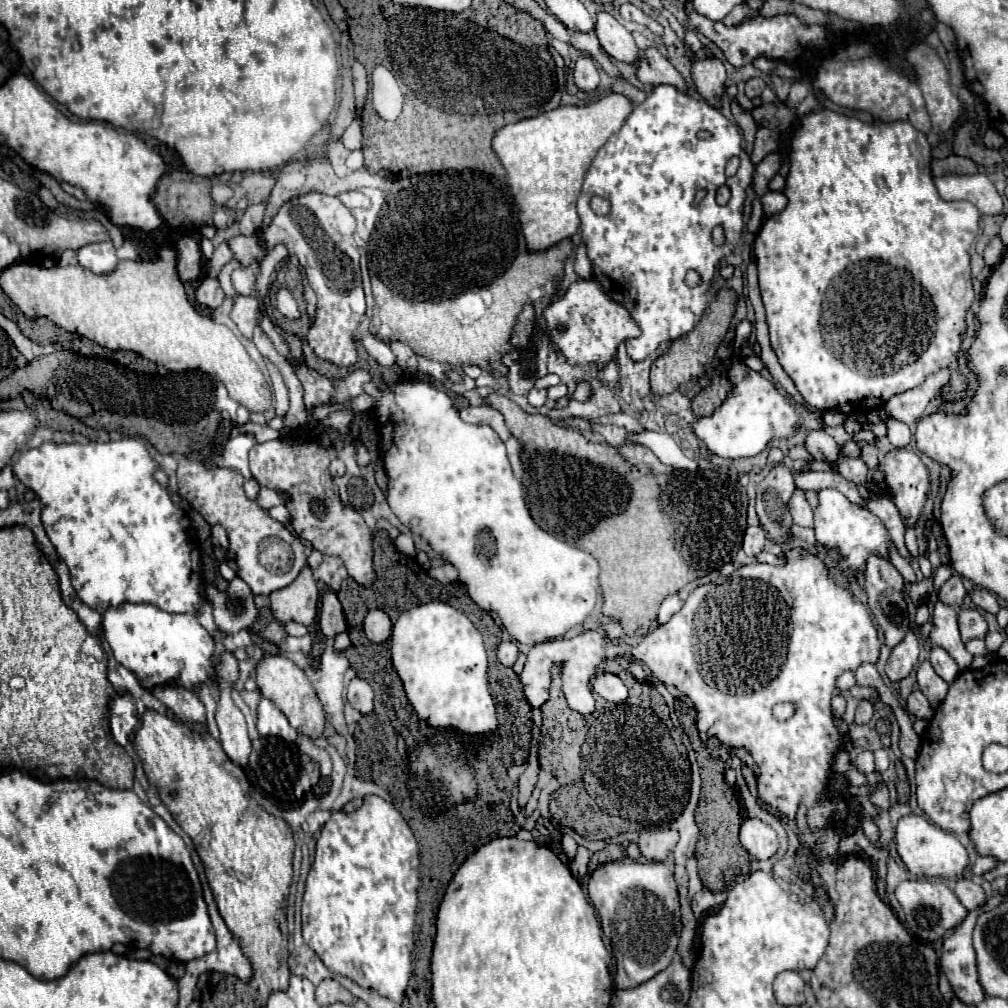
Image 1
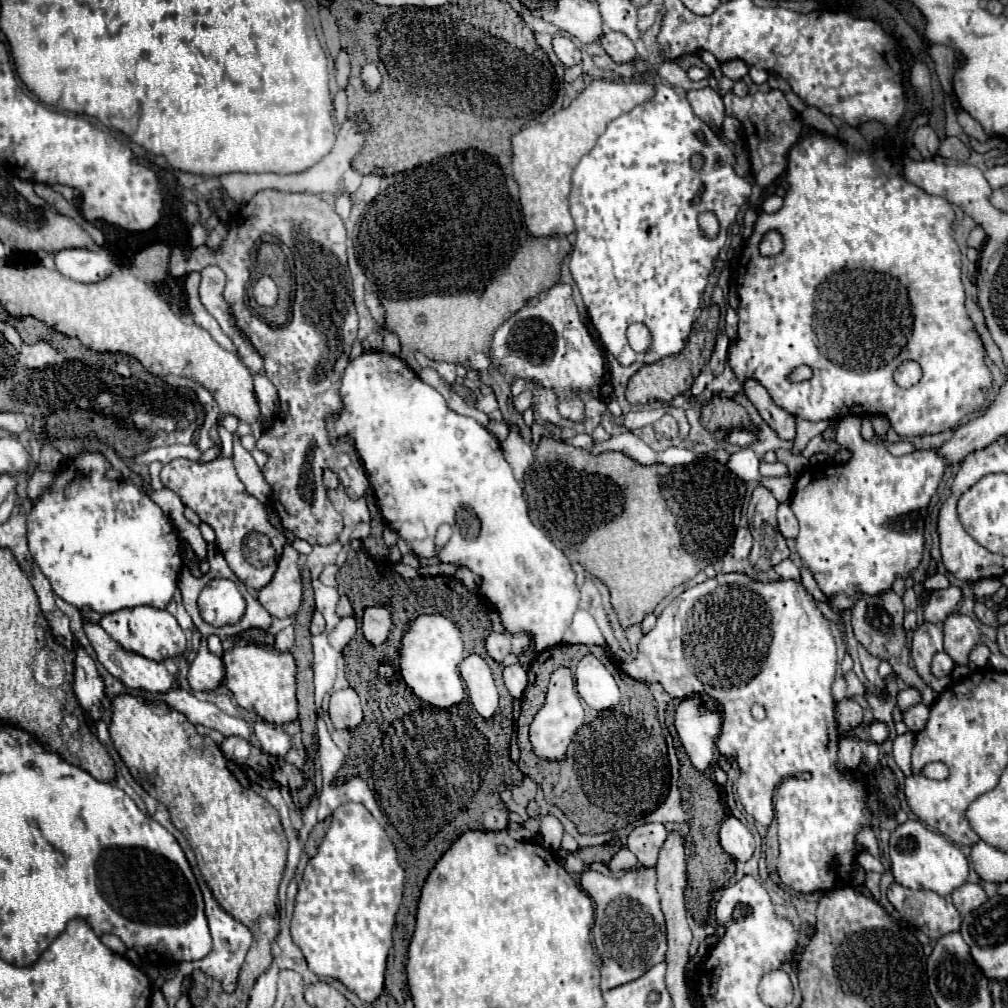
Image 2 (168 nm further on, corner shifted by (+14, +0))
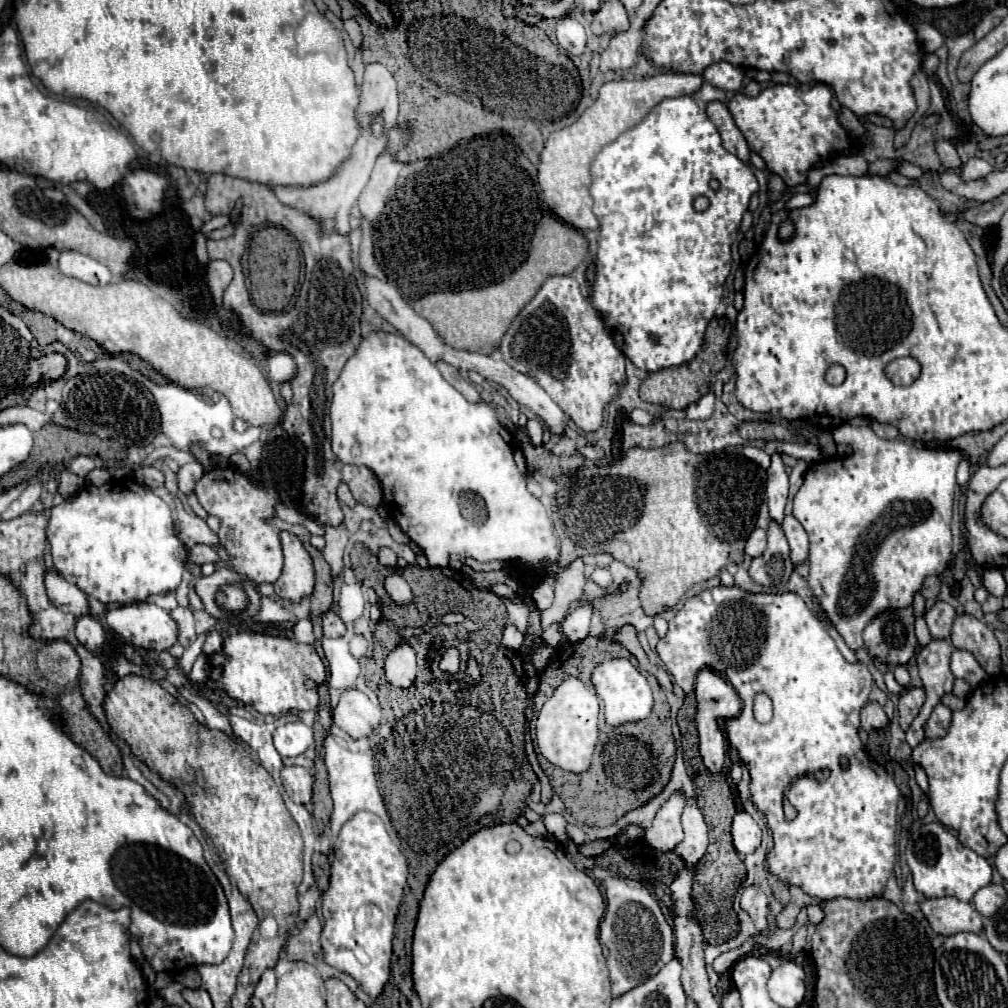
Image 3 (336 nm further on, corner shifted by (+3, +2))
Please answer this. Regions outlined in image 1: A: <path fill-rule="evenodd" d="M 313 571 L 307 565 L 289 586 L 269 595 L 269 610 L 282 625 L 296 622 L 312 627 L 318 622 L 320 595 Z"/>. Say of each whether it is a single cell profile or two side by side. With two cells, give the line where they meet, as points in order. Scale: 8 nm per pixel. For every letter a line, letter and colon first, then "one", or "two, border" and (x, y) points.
A: one

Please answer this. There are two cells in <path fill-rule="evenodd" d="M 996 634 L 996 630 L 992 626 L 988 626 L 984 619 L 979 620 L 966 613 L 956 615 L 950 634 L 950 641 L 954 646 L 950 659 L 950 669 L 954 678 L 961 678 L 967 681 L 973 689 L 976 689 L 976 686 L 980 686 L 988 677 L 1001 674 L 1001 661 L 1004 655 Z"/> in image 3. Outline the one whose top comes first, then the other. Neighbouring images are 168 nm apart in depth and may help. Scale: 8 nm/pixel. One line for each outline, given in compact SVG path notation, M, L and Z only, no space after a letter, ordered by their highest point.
M966 613L956 615L950 634L954 649L971 652L988 677L1000 675L1004 657L996 630L984 619Z
M953 650L950 669L954 678L967 681L973 689L976 689L976 686L980 686L985 679L988 679L988 674L981 668L977 659L966 650Z

